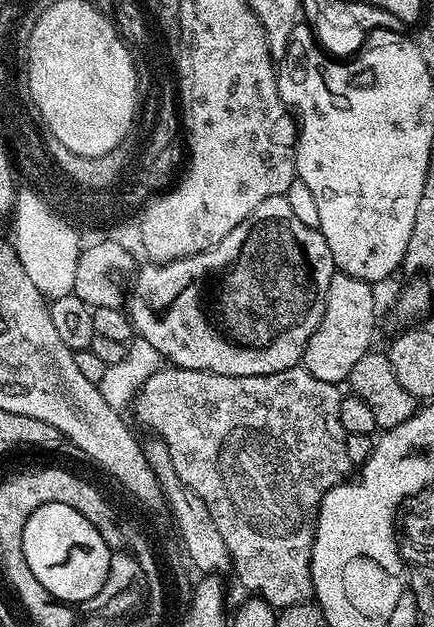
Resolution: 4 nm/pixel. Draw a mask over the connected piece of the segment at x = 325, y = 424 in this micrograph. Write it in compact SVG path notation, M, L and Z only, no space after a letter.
M160 367L153 375L149 375L149 379L139 389L139 394L135 396L133 409L139 412L139 417L155 432L158 440L165 443L165 447L169 451L169 459L173 459L173 471L177 471L177 475L181 479L181 483L185 483L195 491L197 495L201 495L201 499L205 503L205 507L209 507L209 515L213 515L213 523L217 523L217 531L221 531L221 539L225 539L225 547L229 547L229 555L231 556L231 569L235 577L248 590L248 594L260 597L265 603L269 603L276 611L285 607L293 607L297 603L305 603L312 600L315 596L315 588L313 587L313 579L311 578L311 552L313 551L313 543L315 542L315 521L319 518L319 505L334 485L340 485L343 481L348 480L349 471L352 472L353 466L349 455L345 452L345 439L347 432L341 427L341 399L344 394L341 392L339 385L333 383L325 383L325 379L317 379L317 375L309 375L309 371L302 367L294 369L286 369L285 371L277 371L273 375L253 375L252 377L230 377L229 375L221 375L220 373L210 373L209 371L201 371L200 369L180 369L178 367Z

